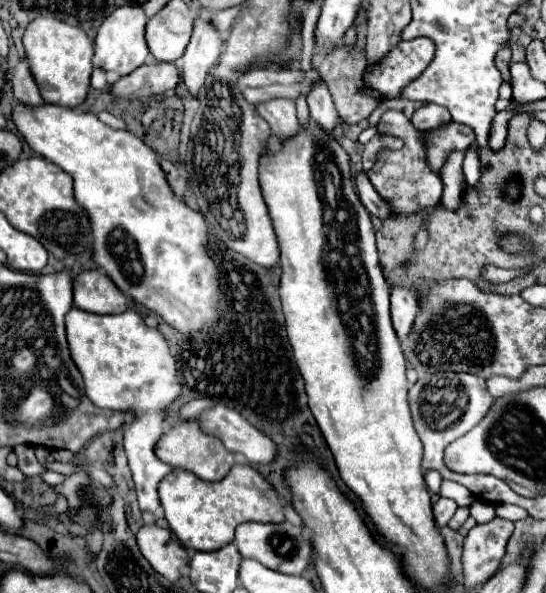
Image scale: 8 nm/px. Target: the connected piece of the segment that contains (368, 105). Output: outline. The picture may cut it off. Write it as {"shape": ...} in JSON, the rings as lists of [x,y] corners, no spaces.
{"shape":[[[360,23],[358,25],[358,45],[356,45],[356,49],[348,51],[342,45],[338,45],[336,55],[328,55],[328,57],[320,59],[320,65],[318,65],[318,71],[320,71],[322,79],[328,83],[328,89],[332,93],[334,103],[336,103],[336,111],[338,111],[340,119],[348,125],[360,123],[362,119],[366,119],[378,107],[378,101],[374,97],[362,93],[366,89],[366,83],[362,81],[362,71],[366,67],[366,63],[364,63],[364,37],[366,37],[366,25]]]}

